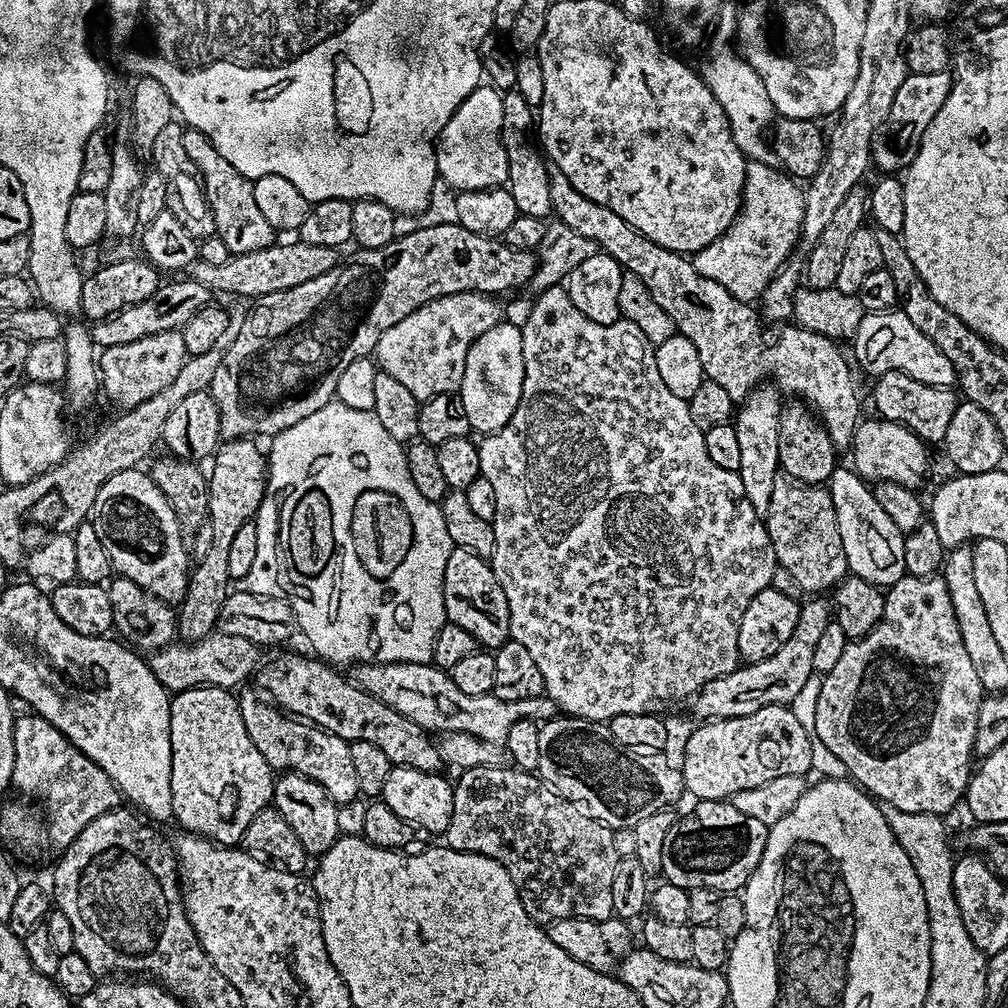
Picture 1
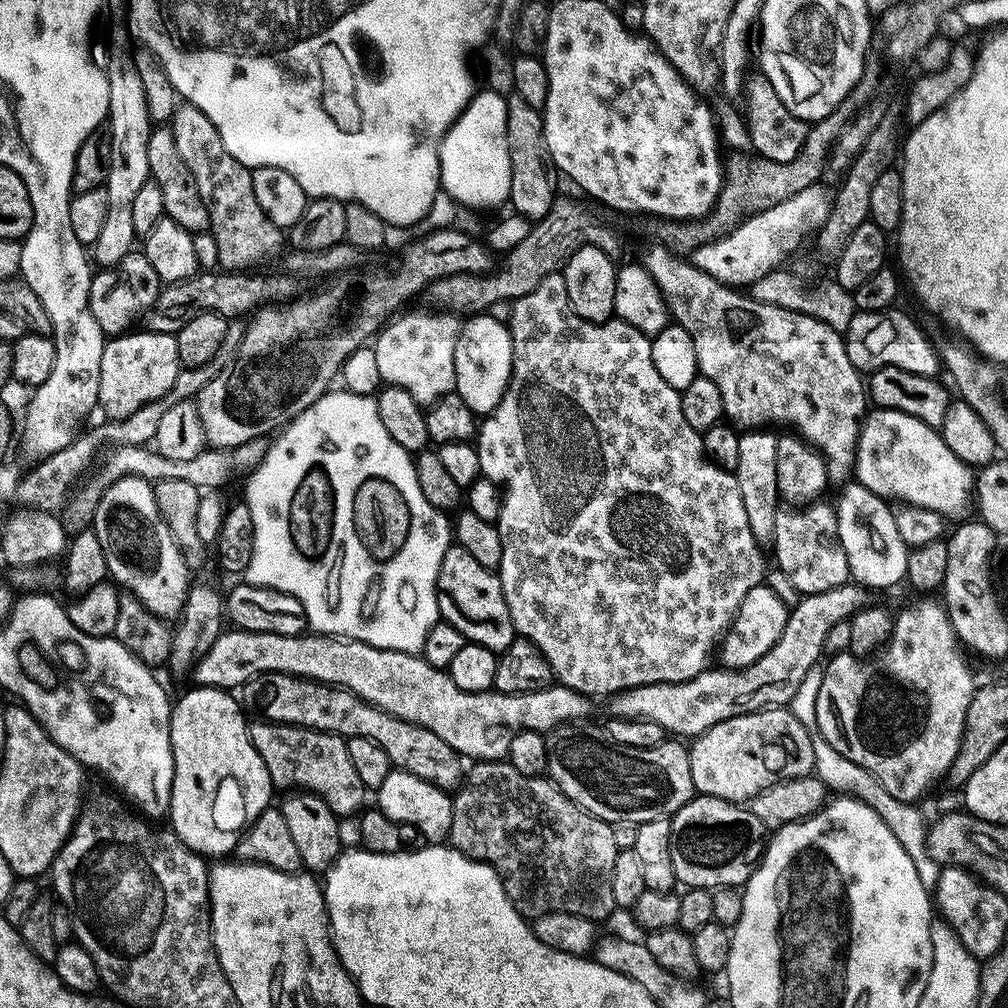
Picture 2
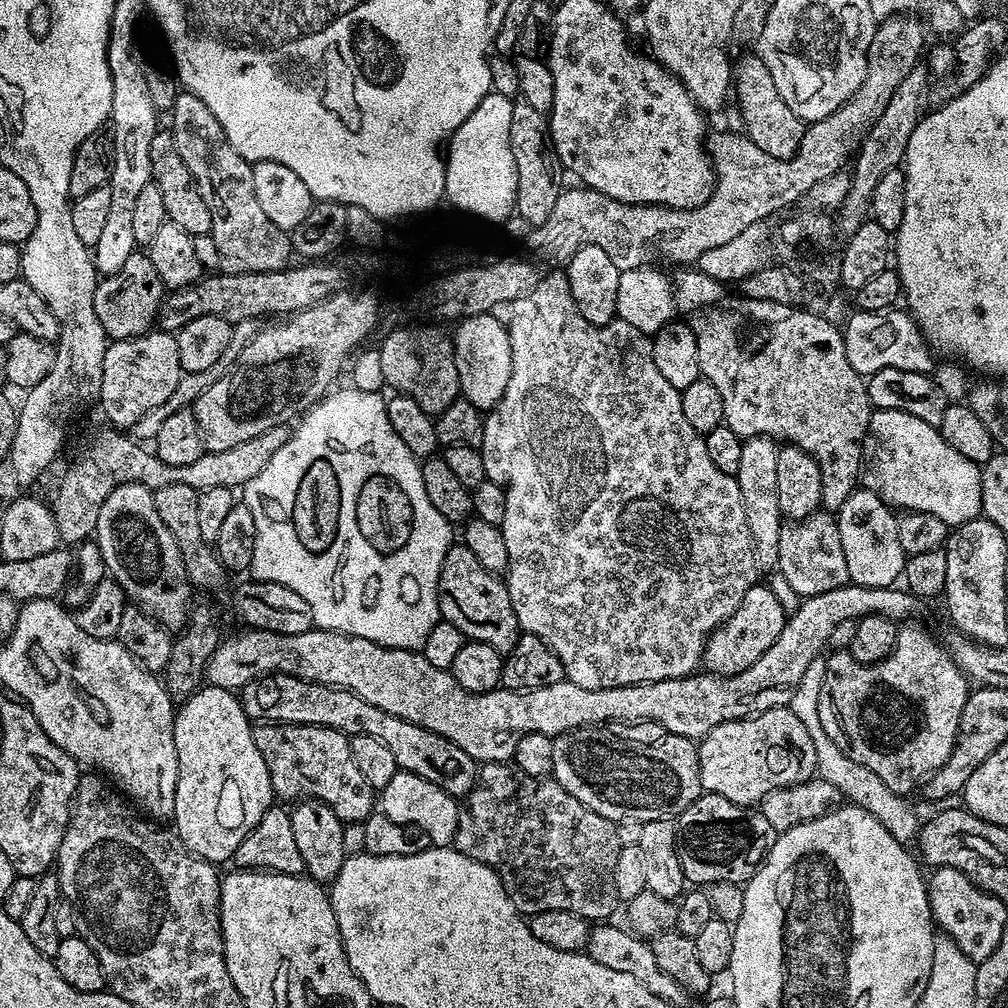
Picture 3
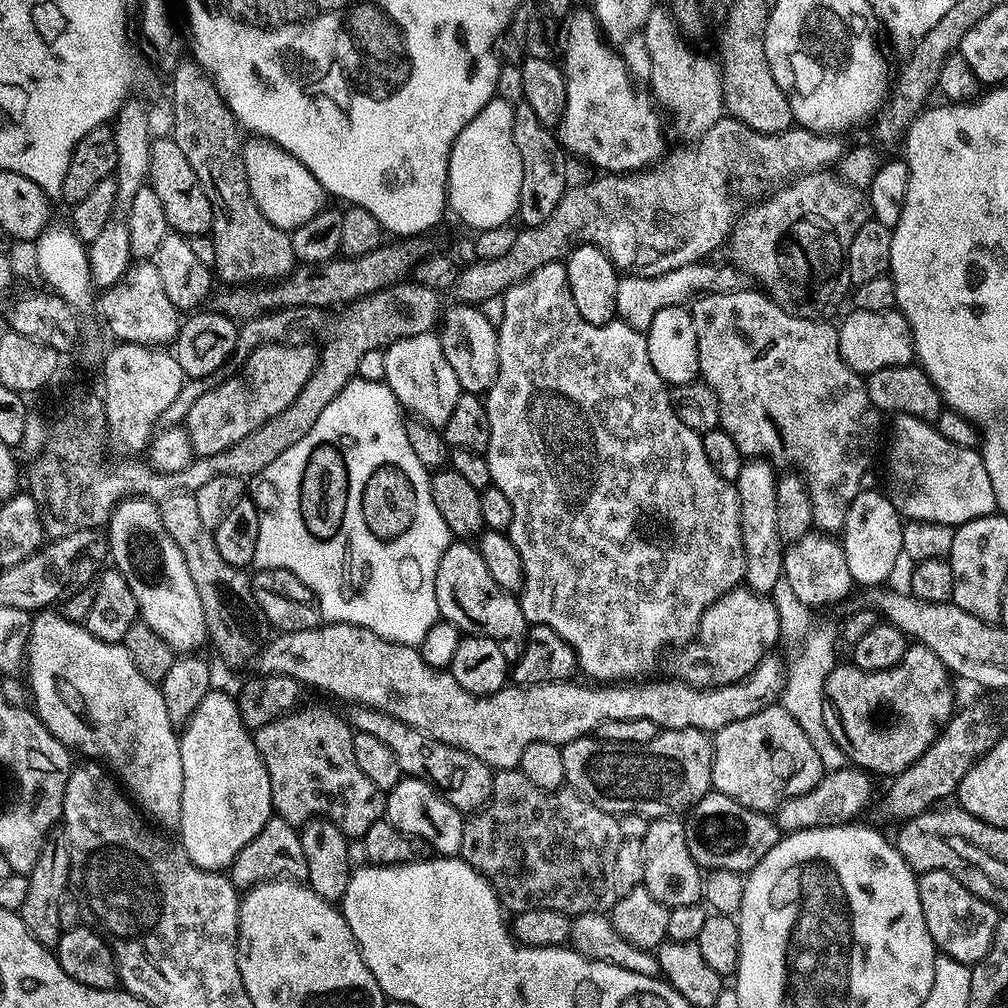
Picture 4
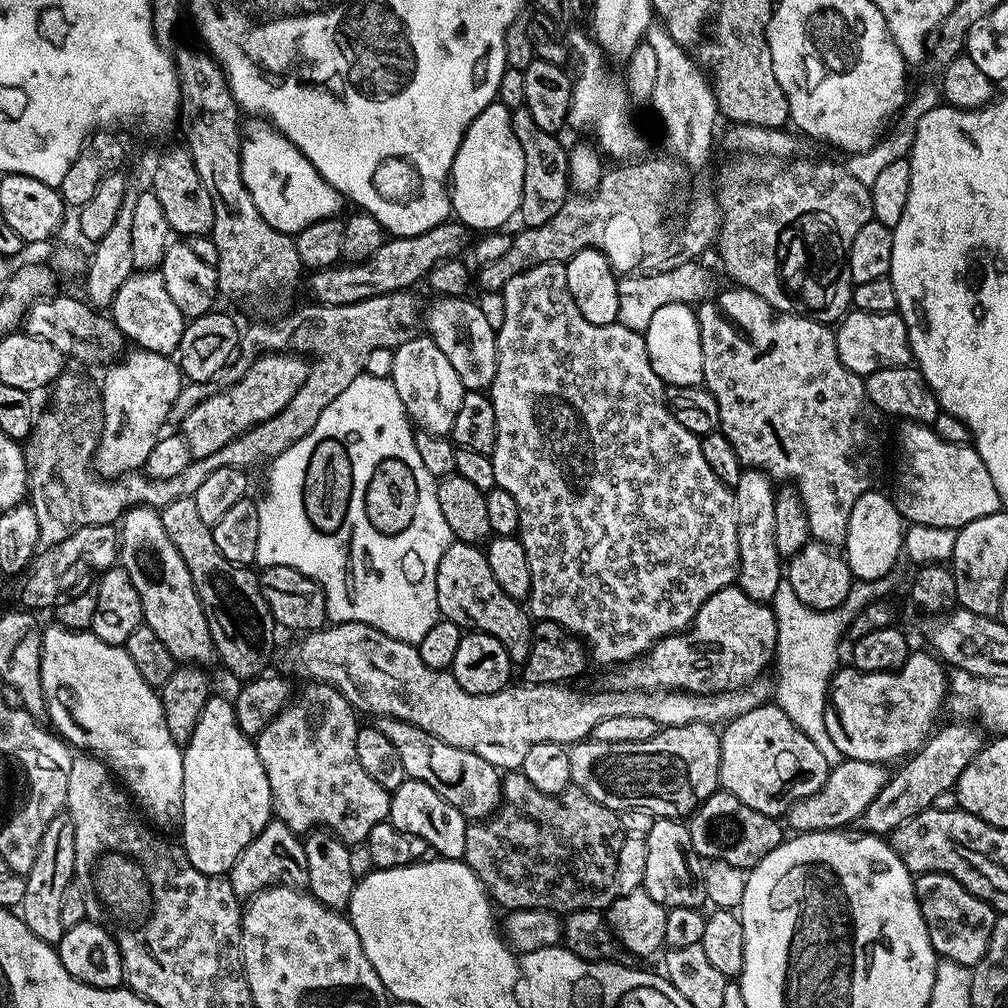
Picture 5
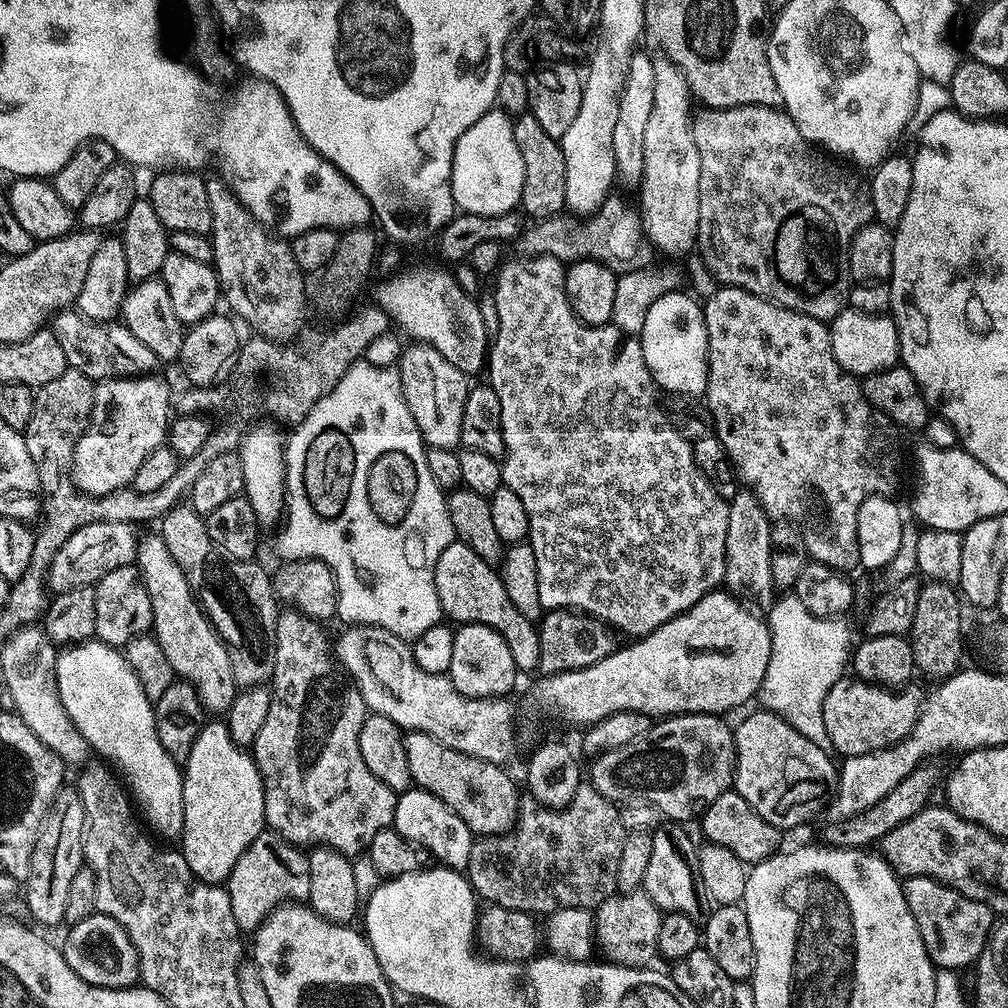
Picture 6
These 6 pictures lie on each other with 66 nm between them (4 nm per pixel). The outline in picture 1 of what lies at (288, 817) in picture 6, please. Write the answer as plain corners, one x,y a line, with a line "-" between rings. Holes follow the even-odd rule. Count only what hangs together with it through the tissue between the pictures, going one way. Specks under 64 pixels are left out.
255,691
252,692
239,693
238,696
242,722
246,722
246,734
250,734
250,742
258,746
258,754
266,758
273,770
280,774
297,772
299,776
318,782
318,786
322,786
326,794
330,794
337,806
344,806
355,796
361,795
354,765
350,762
349,741
285,714
275,704
265,702

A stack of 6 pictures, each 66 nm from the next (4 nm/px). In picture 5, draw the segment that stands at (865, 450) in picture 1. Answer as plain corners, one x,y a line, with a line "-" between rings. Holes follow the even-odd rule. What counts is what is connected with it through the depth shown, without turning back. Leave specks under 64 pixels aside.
905,423
900,432
900,473
896,476
894,499
896,508
908,524
946,526
962,529
974,518
986,518
986,514
1001,511
1000,495
990,478
990,470
982,462
975,447
968,444
951,444
938,438
935,427
927,424

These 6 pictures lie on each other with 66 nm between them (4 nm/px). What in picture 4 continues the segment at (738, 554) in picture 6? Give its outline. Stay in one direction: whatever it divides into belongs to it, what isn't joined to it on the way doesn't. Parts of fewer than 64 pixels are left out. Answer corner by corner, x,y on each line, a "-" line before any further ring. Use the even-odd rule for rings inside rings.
752,458
742,466
742,474
734,482
740,496
742,546
746,558
744,584
754,592
770,594
784,574
785,545
778,534
778,509
774,503
777,469
767,459

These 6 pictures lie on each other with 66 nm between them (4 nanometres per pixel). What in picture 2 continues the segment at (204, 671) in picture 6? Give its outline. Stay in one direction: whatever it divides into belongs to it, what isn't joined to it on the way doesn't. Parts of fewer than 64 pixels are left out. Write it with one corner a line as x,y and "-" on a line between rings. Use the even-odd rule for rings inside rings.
140,476
115,480
102,494
90,527
102,542
109,577
123,591
133,592
155,616
179,617
190,587
190,569
158,508
152,484

